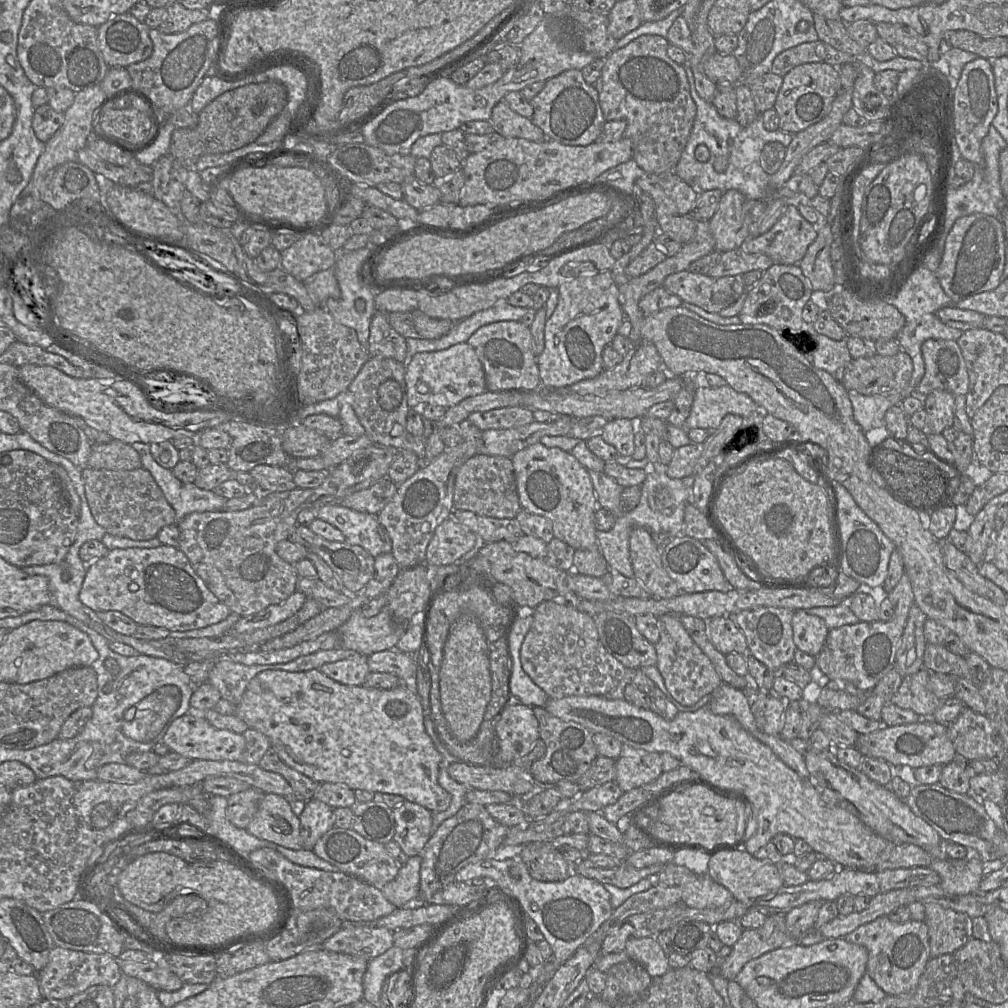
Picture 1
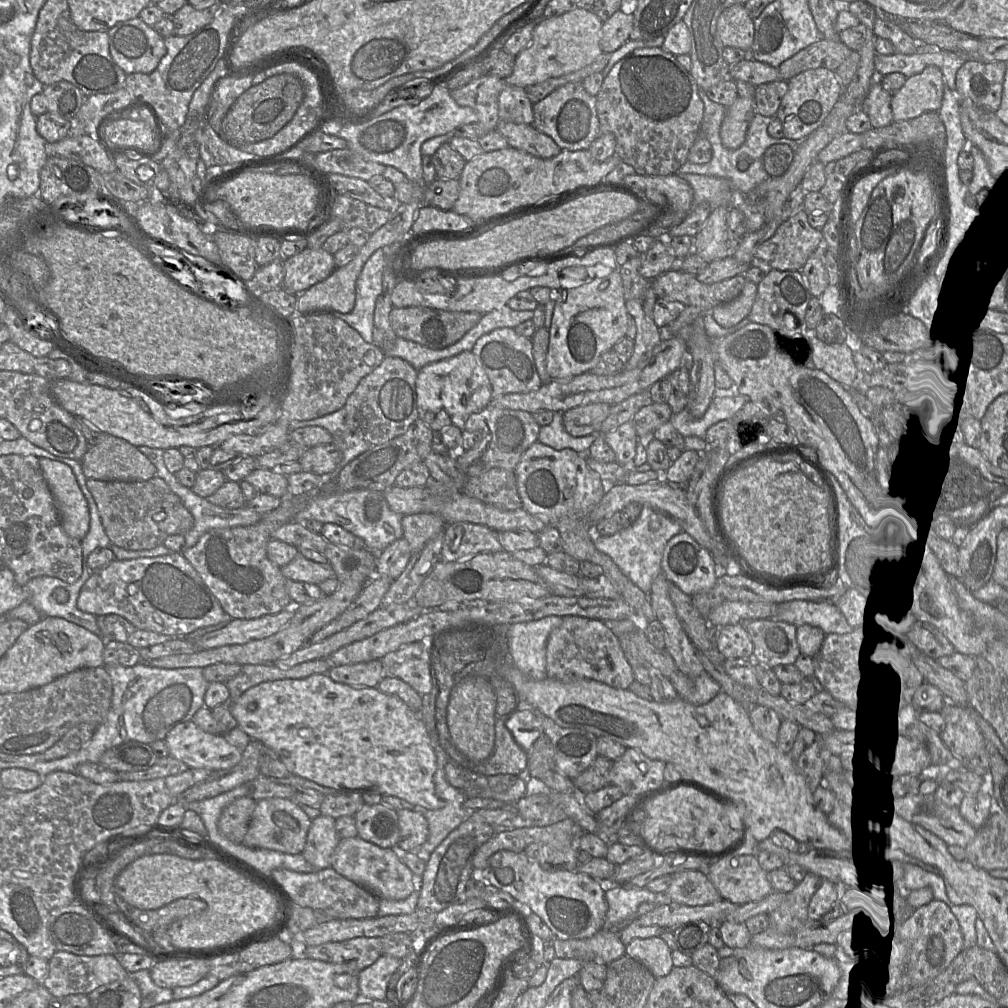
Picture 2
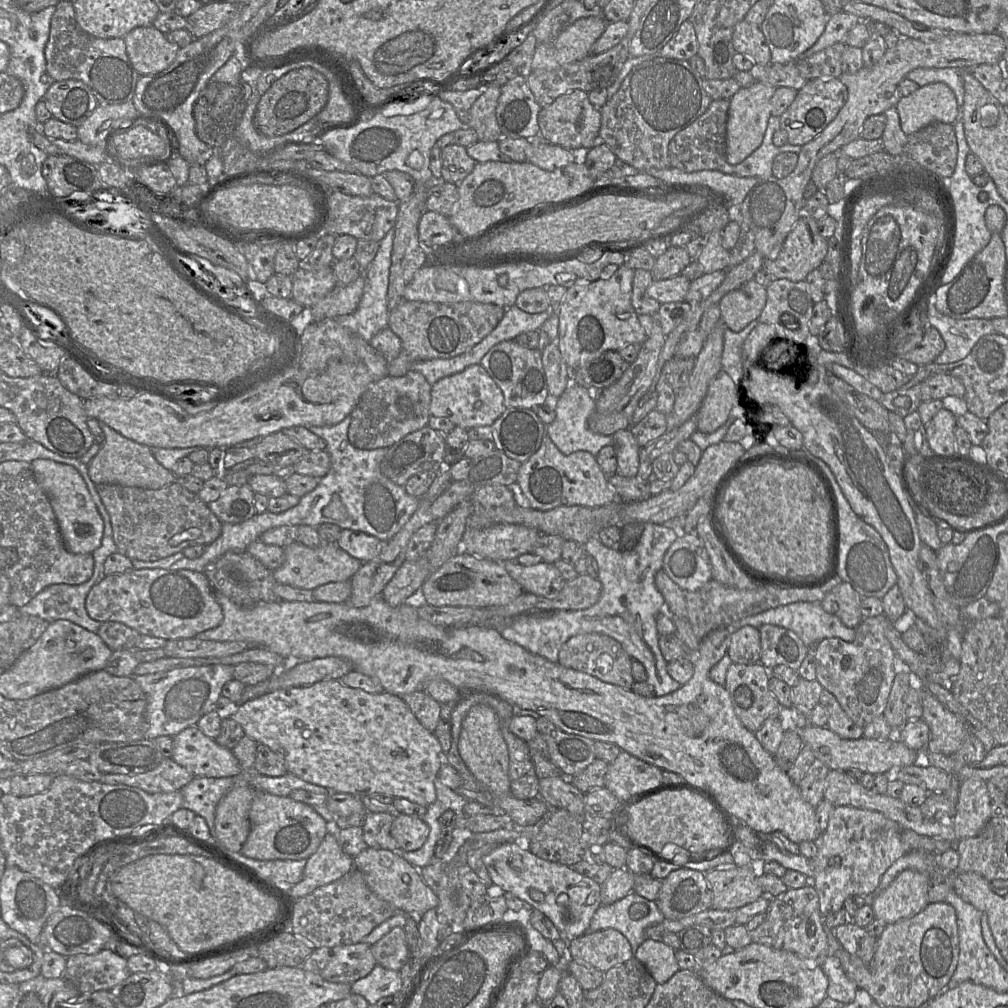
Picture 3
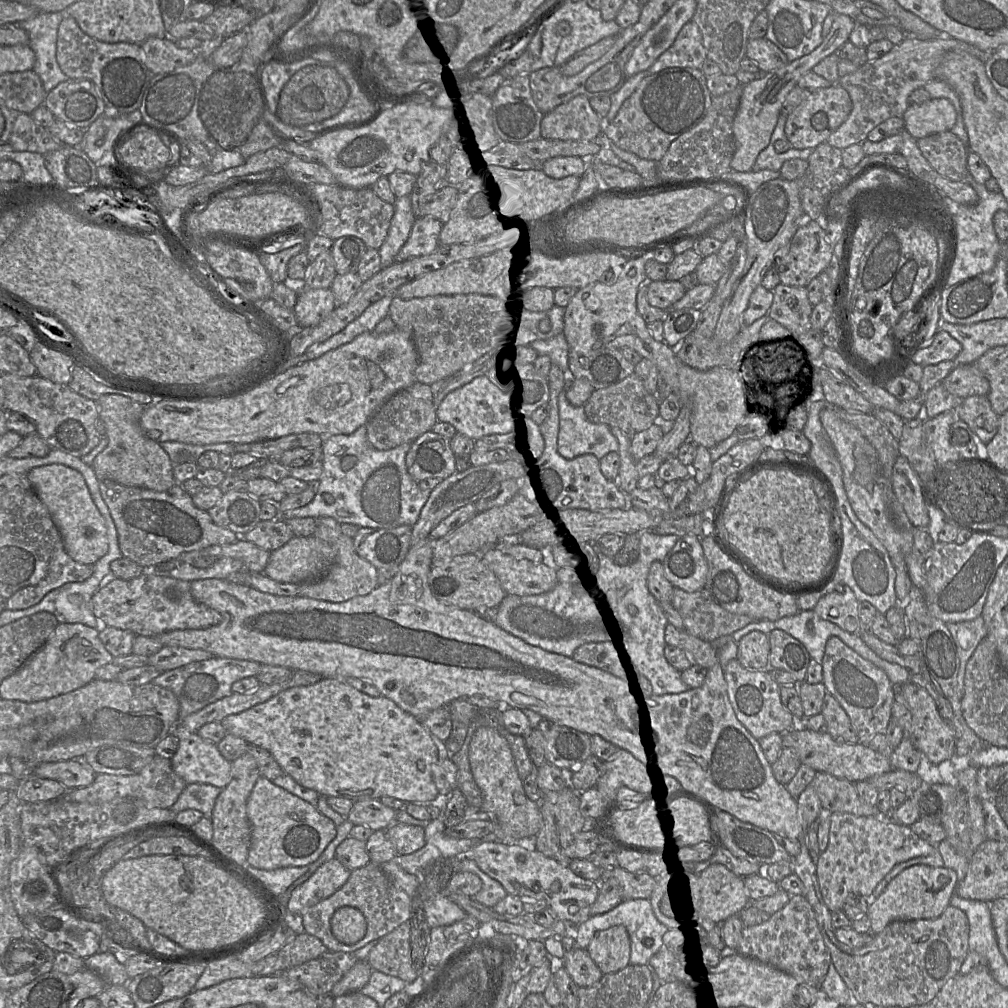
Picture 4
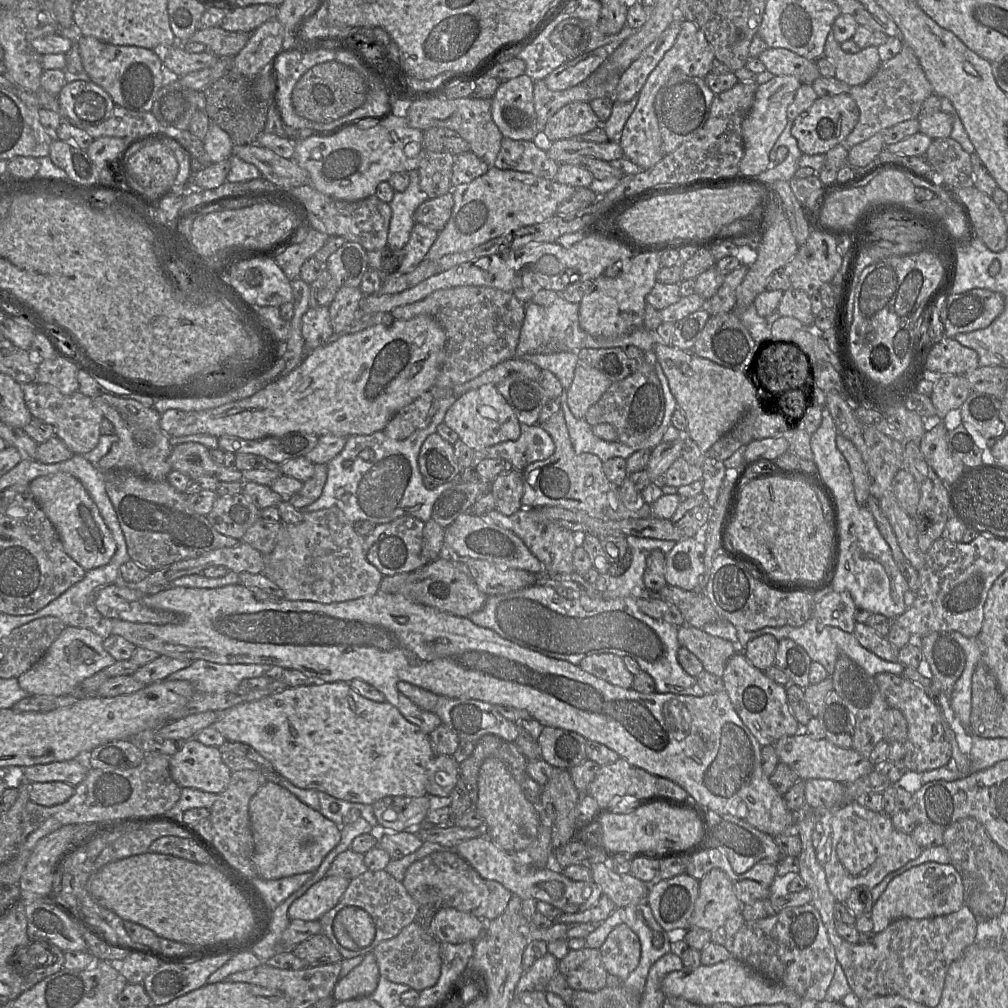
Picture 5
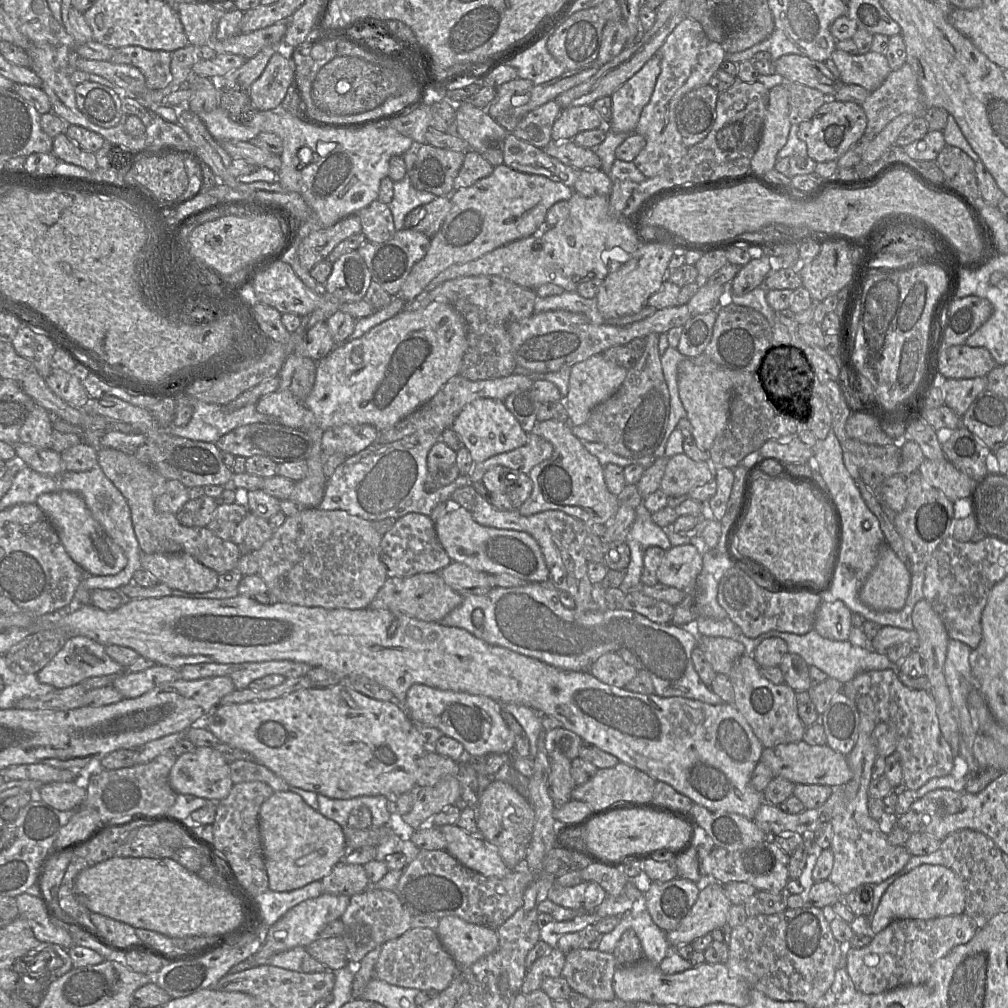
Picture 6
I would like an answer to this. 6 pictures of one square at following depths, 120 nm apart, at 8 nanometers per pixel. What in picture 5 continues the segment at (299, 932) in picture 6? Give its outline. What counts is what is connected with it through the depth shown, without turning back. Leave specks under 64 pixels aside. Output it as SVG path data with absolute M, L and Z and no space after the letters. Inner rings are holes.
M325 876L312 885L289 907L290 920L314 921L337 905L350 880L339 876Z

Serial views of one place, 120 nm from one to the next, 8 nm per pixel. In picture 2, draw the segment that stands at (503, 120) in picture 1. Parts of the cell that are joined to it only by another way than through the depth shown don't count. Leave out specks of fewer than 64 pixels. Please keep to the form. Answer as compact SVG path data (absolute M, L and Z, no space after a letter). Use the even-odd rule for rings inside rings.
M499 120L496 130L506 138L510 147L539 158L552 158L562 150L551 137L533 125Z

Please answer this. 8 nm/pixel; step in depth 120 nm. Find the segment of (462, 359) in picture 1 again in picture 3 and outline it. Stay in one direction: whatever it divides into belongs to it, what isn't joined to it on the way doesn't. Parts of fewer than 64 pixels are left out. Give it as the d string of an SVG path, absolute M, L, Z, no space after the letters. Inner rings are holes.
M481 364L468 366L463 371L444 377L431 385L430 415L446 417L455 426L466 430L492 425L505 411L501 389Z

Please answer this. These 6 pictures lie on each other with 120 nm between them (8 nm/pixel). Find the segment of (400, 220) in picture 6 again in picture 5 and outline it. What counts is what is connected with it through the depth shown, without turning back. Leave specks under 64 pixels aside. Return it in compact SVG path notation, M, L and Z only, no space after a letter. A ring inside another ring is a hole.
M418 169L409 172L410 183L403 192L395 192L389 203L392 210L387 246L390 249L401 249L409 241L415 225L414 213L426 200L428 195L421 189Z

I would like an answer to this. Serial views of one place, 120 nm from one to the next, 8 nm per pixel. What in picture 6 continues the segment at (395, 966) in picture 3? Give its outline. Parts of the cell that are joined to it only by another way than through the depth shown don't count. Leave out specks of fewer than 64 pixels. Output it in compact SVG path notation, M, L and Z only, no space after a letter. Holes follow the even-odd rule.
M410 928L401 936L385 942L374 967L374 978L420 991L434 989L441 992L458 973L459 966L441 944L436 931L430 928Z

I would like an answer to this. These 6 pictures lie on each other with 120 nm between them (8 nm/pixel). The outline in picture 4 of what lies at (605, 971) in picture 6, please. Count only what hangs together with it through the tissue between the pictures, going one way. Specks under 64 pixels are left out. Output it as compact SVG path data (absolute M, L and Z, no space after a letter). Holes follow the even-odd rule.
M573 948L570 951L566 951L561 965L578 987L593 986L603 976L603 973L586 949Z

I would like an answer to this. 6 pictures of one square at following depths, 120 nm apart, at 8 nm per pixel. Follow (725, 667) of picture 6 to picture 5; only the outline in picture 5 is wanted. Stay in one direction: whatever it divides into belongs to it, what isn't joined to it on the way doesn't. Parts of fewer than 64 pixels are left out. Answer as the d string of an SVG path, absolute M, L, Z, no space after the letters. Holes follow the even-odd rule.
M691 625L678 627L680 646L686 647L702 663L704 670L722 677L729 659L736 653L734 645Z

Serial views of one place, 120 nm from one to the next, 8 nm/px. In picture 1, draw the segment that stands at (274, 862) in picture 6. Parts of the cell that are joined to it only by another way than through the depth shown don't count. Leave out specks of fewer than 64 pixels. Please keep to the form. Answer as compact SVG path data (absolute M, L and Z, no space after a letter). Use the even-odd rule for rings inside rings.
M264 794L257 812L247 826L253 836L292 850L303 848L300 820L291 809L289 800L277 794Z

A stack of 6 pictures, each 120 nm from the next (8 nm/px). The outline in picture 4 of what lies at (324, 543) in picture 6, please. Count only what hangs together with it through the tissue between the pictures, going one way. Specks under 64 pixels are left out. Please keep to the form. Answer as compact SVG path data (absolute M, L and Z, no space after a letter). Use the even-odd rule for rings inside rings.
M332 517L316 520L313 536L327 542L335 553L335 561L328 572L315 581L298 584L298 595L317 600L340 603L356 596L365 596L378 587L378 570L367 560L361 558L354 549L353 538L341 531L341 524Z

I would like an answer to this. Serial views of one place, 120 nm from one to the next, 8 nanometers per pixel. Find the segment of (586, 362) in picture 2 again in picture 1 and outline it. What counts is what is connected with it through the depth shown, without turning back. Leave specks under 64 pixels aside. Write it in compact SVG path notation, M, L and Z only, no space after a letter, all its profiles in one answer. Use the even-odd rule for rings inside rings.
M565 270L566 280L558 286L559 297L553 314L545 324L545 348L537 357L542 386L547 389L564 388L581 380L593 378L604 370L602 352L618 334L624 319L627 319L619 300L619 286L611 271L596 271L588 276L571 277Z

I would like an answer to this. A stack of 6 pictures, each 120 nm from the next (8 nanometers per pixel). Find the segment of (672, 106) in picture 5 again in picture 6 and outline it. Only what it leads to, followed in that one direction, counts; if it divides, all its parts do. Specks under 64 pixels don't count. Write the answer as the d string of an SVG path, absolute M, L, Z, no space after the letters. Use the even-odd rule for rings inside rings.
M709 84L688 92L675 110L677 129L683 144L690 148L711 131L716 119L719 92Z

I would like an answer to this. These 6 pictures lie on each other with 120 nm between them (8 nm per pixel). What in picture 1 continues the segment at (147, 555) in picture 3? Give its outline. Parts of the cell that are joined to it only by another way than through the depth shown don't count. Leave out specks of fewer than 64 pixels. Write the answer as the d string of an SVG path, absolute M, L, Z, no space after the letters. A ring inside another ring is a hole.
M143 467L134 470L82 469L86 498L96 522L107 533L132 540L150 540L167 525L175 524L176 513L152 474Z

